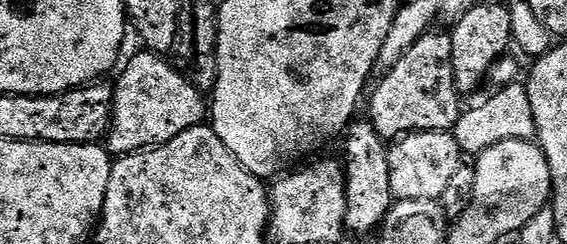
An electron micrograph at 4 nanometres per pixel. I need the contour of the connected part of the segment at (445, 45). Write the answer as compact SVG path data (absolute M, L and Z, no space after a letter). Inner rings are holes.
M447 34L431 35L422 36L403 54L371 96L369 121L384 141L394 142L412 132L451 132L459 120L461 107L451 70L451 38Z

